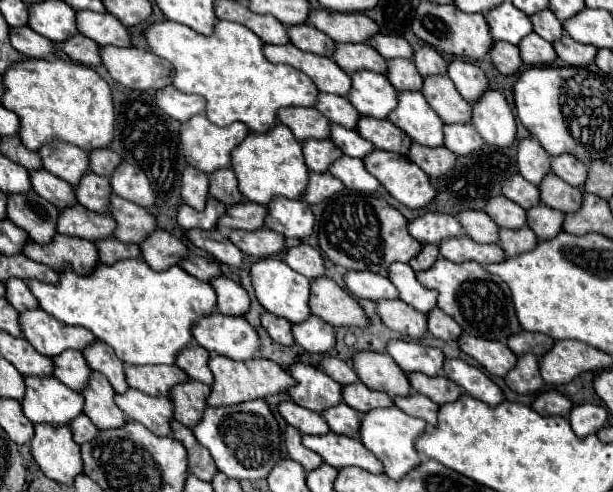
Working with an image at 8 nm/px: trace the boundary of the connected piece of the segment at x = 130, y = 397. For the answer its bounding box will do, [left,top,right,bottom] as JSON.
[115,389,173,435]

